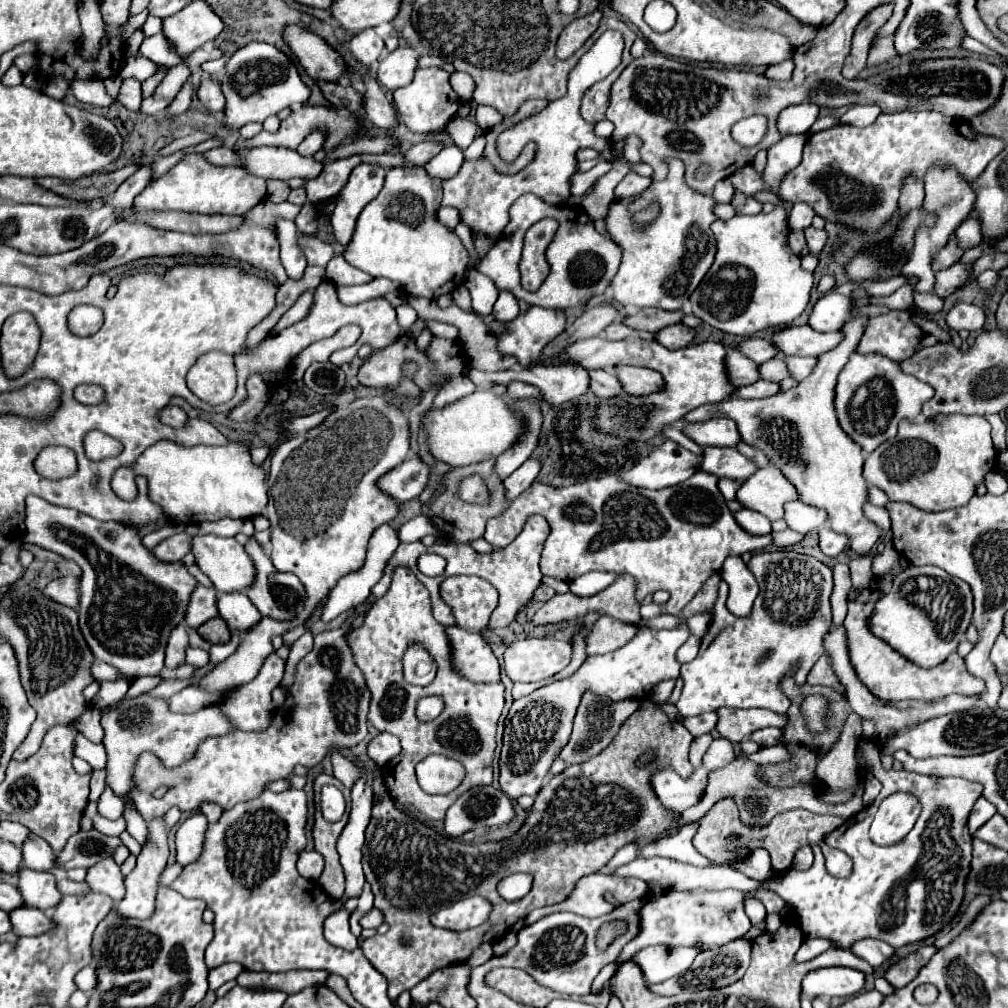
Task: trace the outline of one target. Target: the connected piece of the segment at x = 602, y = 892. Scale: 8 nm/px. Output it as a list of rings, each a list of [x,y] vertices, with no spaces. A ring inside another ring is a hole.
[[[590,874],[586,878],[580,878],[574,886],[574,890],[570,892],[570,896],[561,903],[545,906],[543,909],[535,909],[526,917],[524,926],[528,926],[538,921],[540,918],[552,914],[557,911],[557,905],[559,912],[567,911],[578,914],[586,918],[596,918],[612,912],[616,908],[616,904],[626,904],[634,898],[640,898],[646,894],[646,882],[638,880],[638,878],[620,878],[620,876],[604,876],[604,874]],[[620,886],[620,888],[618,888]],[[612,906],[612,910],[610,910]]]

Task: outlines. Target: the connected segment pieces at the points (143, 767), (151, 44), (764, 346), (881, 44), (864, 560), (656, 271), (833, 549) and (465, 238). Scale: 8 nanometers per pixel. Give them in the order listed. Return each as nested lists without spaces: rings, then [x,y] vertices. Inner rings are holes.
[[[356,610],[340,628],[326,630],[314,636],[314,648],[296,664],[296,678],[292,686],[284,688],[286,692],[286,704],[277,709],[270,726],[262,732],[230,732],[228,736],[210,738],[204,740],[198,748],[198,754],[186,762],[184,766],[176,768],[174,772],[166,772],[160,764],[160,760],[154,754],[142,754],[138,764],[134,768],[135,788],[128,792],[136,802],[138,812],[150,820],[154,816],[164,816],[172,806],[178,806],[182,812],[186,810],[198,810],[200,802],[216,802],[222,808],[232,808],[238,802],[246,802],[262,794],[264,786],[272,780],[286,778],[296,764],[302,764],[306,768],[316,766],[332,748],[340,746],[354,746],[360,740],[364,740],[366,732],[366,708],[370,700],[370,692],[366,690],[366,682],[362,678],[362,672],[354,666],[350,648],[346,644],[346,632],[354,626],[354,620],[360,618],[360,610]],[[162,784],[168,784],[170,790],[164,794],[164,798],[154,800],[152,788],[158,788]]]
[[[156,34],[152,38],[144,38],[144,42],[140,44],[140,54],[146,56],[148,60],[154,60],[156,64],[178,64],[182,62],[182,58],[174,56],[168,48],[168,40],[162,34]]]
[[[744,338],[740,344],[736,344],[736,348],[742,350],[742,354],[746,354],[746,358],[750,358],[752,362],[758,362],[758,364],[762,364],[778,354],[778,350],[774,346],[770,346],[770,342],[764,338]]]
[[[892,36],[882,38],[882,40],[876,42],[876,46],[872,46],[872,50],[870,50],[870,54],[868,54],[868,66],[878,66],[878,64],[890,60],[892,56],[896,56]]]
[[[858,556],[850,562],[850,572],[852,572],[852,590],[848,594],[848,602],[850,598],[854,598],[854,594],[858,594],[858,590],[862,590],[862,586],[870,586],[872,582],[872,558],[870,556]]]
[[[667,158],[665,163],[668,178],[664,182],[652,182],[652,186],[636,198],[614,200],[606,216],[606,228],[612,240],[622,248],[622,264],[610,284],[610,292],[616,302],[636,310],[680,310],[710,270],[716,254],[716,238],[710,230],[710,224],[716,220],[712,196],[702,196],[684,184],[685,168],[680,159]],[[654,202],[660,208],[658,216],[644,226],[636,226],[634,214]]]
[[[822,528],[820,530],[820,550],[828,556],[838,556],[844,552],[844,548],[848,546],[848,538],[844,534],[838,534],[830,528]]]
[[[460,221],[455,228],[455,232],[457,236],[460,236],[460,238],[462,238],[462,242],[468,246],[470,258],[474,260],[474,246],[472,246],[472,234],[470,228]]]

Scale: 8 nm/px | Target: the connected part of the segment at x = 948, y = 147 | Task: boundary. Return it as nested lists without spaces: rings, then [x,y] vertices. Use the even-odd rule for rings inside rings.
[[[904,110],[894,114],[880,114],[878,120],[868,128],[856,128],[848,124],[836,124],[834,128],[816,132],[808,136],[808,142],[804,146],[804,158],[802,162],[790,170],[780,186],[778,194],[786,202],[806,202],[826,220],[848,224],[850,228],[862,230],[862,232],[876,232],[896,210],[898,204],[898,190],[902,186],[902,180],[908,176],[908,172],[914,172],[918,178],[924,178],[928,166],[932,162],[946,162],[956,166],[966,180],[976,180],[990,160],[1002,150],[1004,142],[998,138],[988,138],[976,134],[966,120],[958,118],[958,132],[956,132],[956,120],[948,118],[940,112],[916,112],[916,110]]]

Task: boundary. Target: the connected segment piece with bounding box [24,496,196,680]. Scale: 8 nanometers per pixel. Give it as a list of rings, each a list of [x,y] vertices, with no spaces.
[[[38,496],[26,498],[26,534],[24,542],[36,544],[44,550],[56,552],[68,560],[74,560],[86,580],[80,580],[80,630],[86,638],[96,660],[114,666],[124,680],[136,680],[142,676],[156,676],[164,668],[164,648],[170,630],[184,620],[188,598],[196,586],[196,580],[188,574],[182,562],[164,564],[156,560],[150,550],[140,544],[140,536],[120,522],[100,522],[72,508],[62,508],[46,502]]]

